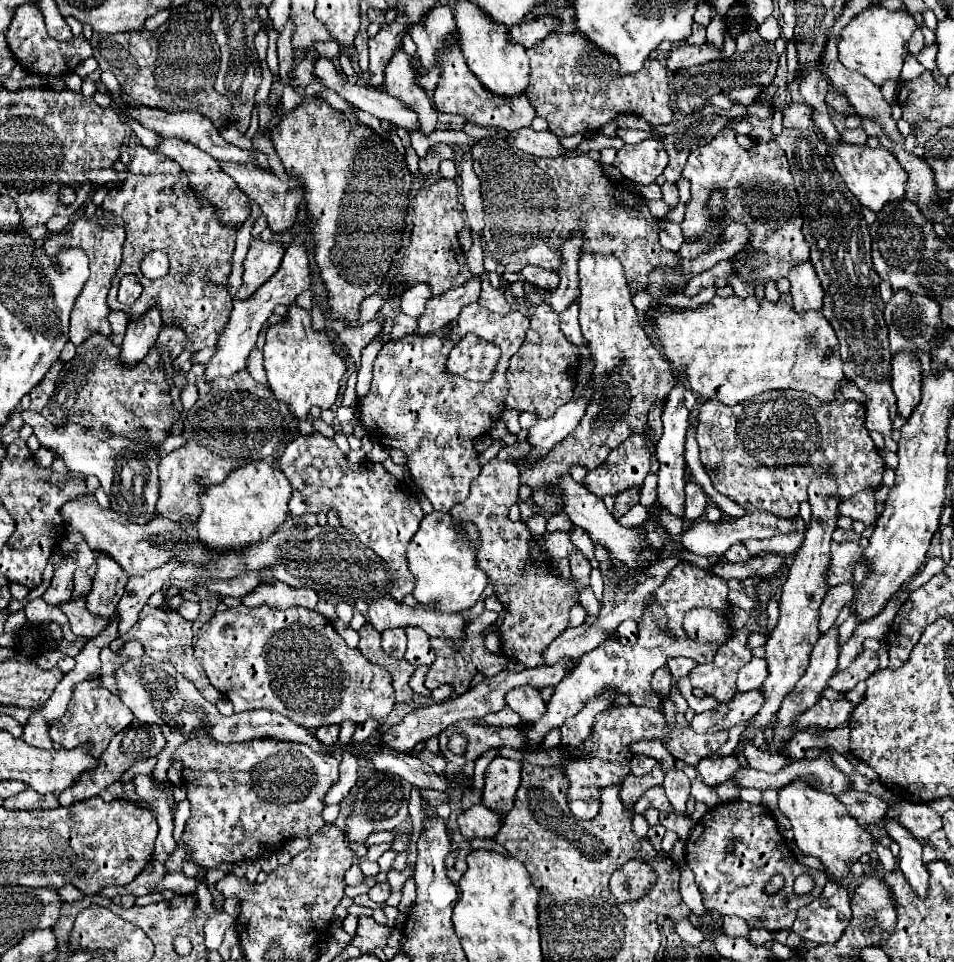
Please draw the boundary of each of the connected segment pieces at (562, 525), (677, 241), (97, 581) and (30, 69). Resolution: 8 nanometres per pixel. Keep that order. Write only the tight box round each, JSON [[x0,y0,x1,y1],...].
[[546,511,572,531],[660,217,684,251],[88,553,128,617],[6,3,92,79]]

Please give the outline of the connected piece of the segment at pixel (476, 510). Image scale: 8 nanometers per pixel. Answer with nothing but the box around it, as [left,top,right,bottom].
[450,459,578,667]

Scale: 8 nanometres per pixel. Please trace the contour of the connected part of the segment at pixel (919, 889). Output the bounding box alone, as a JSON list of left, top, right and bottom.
[886,819,930,899]

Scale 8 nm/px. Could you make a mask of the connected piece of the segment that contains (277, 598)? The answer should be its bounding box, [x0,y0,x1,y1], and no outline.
[242,583,319,609]

